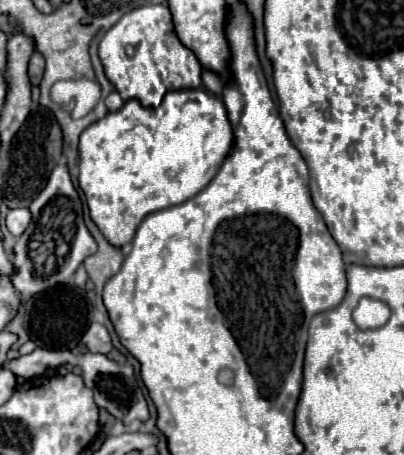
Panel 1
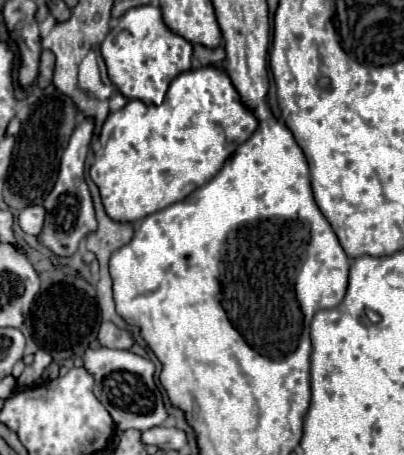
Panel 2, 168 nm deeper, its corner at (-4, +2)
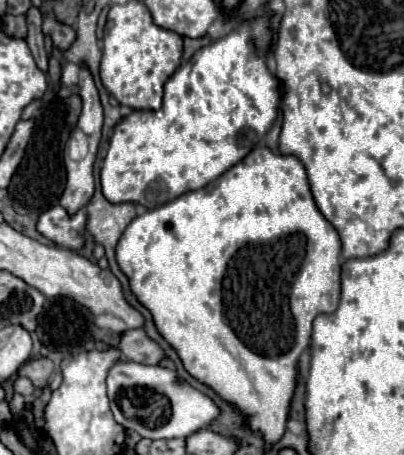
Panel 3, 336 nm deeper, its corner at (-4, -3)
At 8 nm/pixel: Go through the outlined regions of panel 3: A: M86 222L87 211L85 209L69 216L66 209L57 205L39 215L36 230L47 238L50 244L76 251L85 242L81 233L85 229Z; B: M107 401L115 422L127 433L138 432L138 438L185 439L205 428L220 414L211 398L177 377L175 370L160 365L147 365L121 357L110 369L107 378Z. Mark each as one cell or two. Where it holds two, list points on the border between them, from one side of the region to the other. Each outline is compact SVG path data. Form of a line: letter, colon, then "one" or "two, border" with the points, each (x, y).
A: one
B: one

